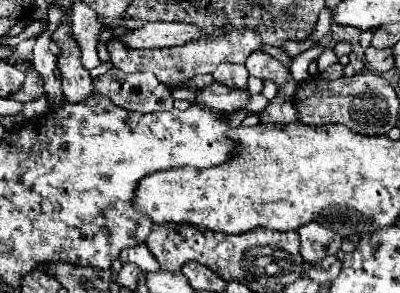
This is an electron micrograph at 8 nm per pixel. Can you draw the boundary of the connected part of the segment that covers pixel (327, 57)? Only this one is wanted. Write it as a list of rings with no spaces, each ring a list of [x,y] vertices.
[[[324,48],[324,52],[316,58],[316,62],[318,62],[318,70],[320,70],[320,72],[324,72],[330,64],[338,62],[338,56],[334,54],[334,50],[332,50],[332,48]]]

